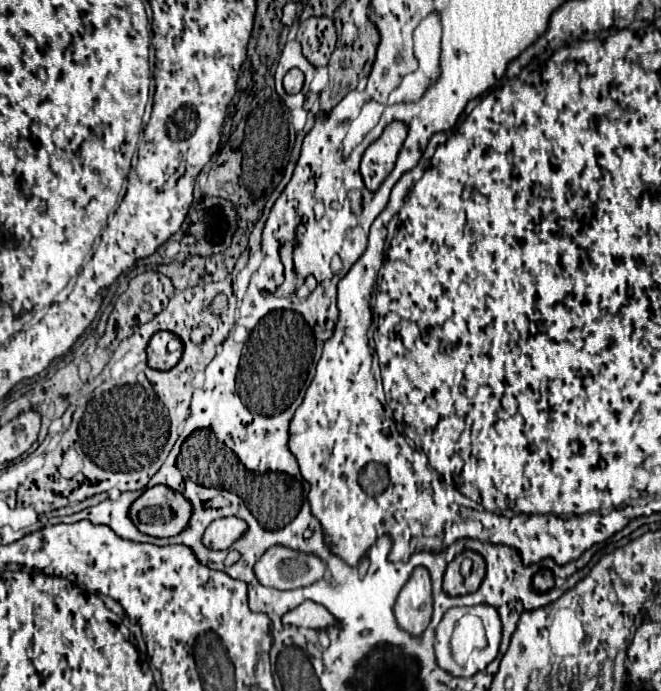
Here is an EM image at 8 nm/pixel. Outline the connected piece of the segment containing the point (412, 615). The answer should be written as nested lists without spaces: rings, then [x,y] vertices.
[[[417,566],[397,596],[395,616],[403,630],[419,636],[431,622],[431,610],[431,576],[425,566]]]

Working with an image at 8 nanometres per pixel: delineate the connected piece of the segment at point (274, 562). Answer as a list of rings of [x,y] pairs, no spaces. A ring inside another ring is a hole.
[[[285,546],[269,548],[255,564],[261,584],[277,590],[295,590],[315,584],[323,578],[327,564],[309,552],[297,552]]]

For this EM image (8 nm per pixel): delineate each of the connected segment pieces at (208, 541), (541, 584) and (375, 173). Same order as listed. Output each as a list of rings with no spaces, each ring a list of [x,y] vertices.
[[[227,516],[211,522],[205,530],[203,544],[211,550],[227,550],[233,542],[237,542],[247,532],[247,524],[241,518]]]
[[[541,569],[535,574],[535,578],[533,578],[533,586],[539,592],[547,592],[547,590],[555,586],[555,577],[550,570]]]
[[[393,122],[385,128],[379,140],[375,140],[363,154],[361,160],[361,176],[369,190],[377,190],[387,174],[393,170],[401,144],[407,136],[407,126],[401,122]]]

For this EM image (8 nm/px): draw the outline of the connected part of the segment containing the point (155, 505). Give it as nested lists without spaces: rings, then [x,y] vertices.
[[[159,484],[145,490],[143,496],[133,502],[129,516],[139,532],[167,538],[185,530],[191,512],[193,506],[181,492],[173,492],[173,488]]]

